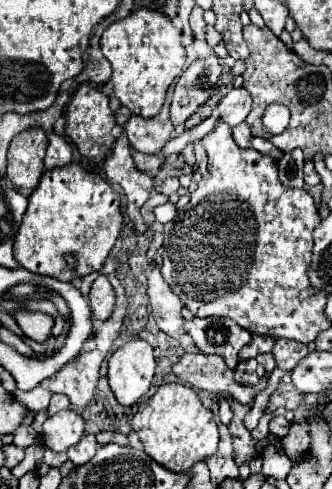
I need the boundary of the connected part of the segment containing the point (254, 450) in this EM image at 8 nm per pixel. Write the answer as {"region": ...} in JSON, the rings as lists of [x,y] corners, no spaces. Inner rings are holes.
{"region":[[[227,399],[227,401],[229,401],[231,411],[233,411],[233,419],[231,419],[231,423],[229,423],[229,431],[231,431],[231,435],[233,435],[235,461],[237,461],[237,465],[245,465],[245,463],[249,463],[249,461],[255,459],[255,457],[261,457],[261,455],[263,455],[263,449],[265,449],[269,443],[273,443],[277,437],[273,437],[273,435],[269,433],[265,439],[257,441],[257,439],[251,435],[251,431],[245,427],[245,423],[243,423],[243,419],[245,419],[245,415],[247,415],[247,405],[241,405],[241,403],[235,401],[235,399]]]}

